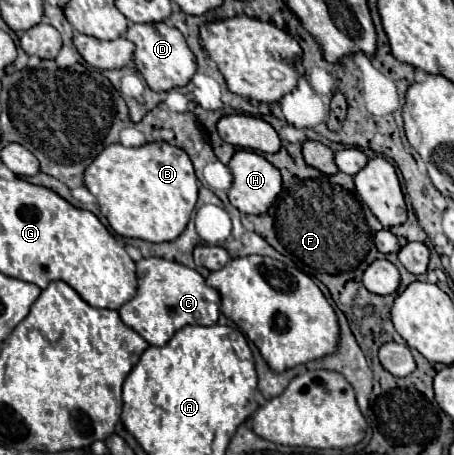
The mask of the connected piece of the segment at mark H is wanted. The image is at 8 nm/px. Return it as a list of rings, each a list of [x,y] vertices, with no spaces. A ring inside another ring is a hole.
[[[239,150],[229,170],[233,174],[229,202],[243,214],[265,214],[281,190],[279,170],[251,150]]]

